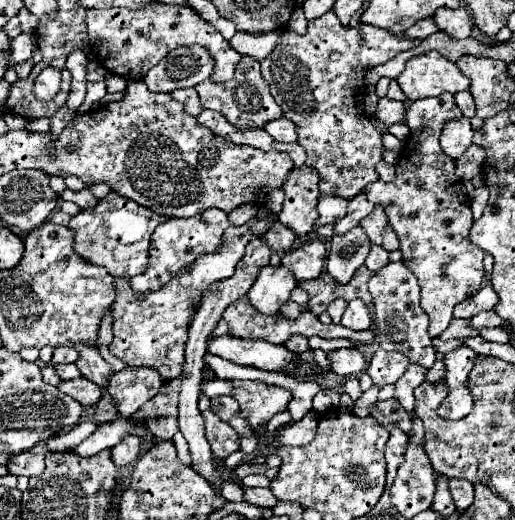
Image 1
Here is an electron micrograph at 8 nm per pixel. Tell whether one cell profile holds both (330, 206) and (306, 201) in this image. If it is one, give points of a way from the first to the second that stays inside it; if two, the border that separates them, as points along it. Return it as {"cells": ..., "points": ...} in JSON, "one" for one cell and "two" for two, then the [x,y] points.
{"cells":"two","points":[[316,229],[315,224],[317,218],[319,217],[319,213],[317,210],[319,196]]}

